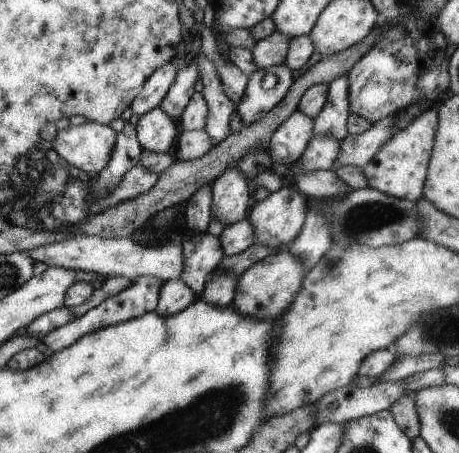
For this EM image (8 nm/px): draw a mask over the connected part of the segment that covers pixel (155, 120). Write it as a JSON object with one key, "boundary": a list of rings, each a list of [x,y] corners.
{"boundary":[[[160,106],[145,112],[136,125],[139,143],[143,150],[167,152],[175,143],[175,134],[180,130]]]}

